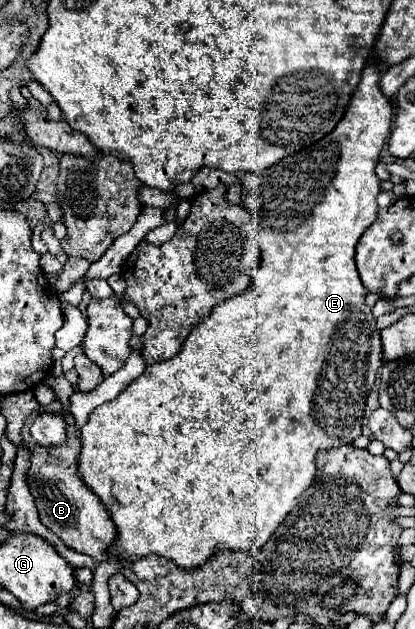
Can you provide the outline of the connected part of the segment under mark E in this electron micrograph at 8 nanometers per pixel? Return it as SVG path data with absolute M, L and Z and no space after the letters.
M371 58L369 64L363 68L361 82L355 88L343 118L337 122L335 130L329 132L323 140L315 142L309 148L309 152L295 152L259 174L237 174L239 184L245 190L241 206L247 208L259 224L255 240L261 248L261 262L253 272L253 280L249 284L251 288L219 302L219 306L215 306L211 314L195 326L195 330L191 330L175 358L147 366L145 372L137 380L133 380L115 400L95 408L89 416L89 422L81 428L81 454L77 458L79 474L85 480L85 484L107 506L119 532L109 556L121 556L125 562L131 562L147 554L159 554L173 560L181 568L195 568L205 564L205 560L219 550L257 550L269 540L277 526L283 524L287 514L297 506L299 496L311 486L315 478L315 454L323 448L351 444L357 436L361 436L365 400L383 364L381 336L375 326L373 312L365 304L367 290L355 266L355 246L363 232L377 220L379 206L375 198L381 192L381 180L377 178L375 166L379 162L379 152L391 132L393 118L391 100L385 98L385 94L379 88L381 74L381 64L375 58Z

